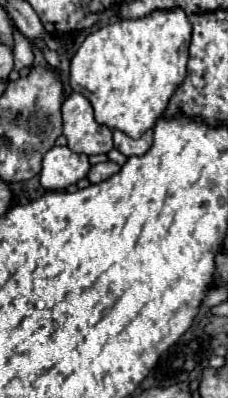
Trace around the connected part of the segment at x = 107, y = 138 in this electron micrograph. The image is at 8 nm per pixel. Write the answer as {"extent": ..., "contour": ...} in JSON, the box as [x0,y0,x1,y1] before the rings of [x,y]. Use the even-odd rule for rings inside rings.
{"extent":[63,94,113,154],"contour":[[[71,94],[63,102],[63,134],[67,146],[79,154],[107,154],[113,148],[111,130],[97,124],[93,116],[93,106],[81,94]]]}

